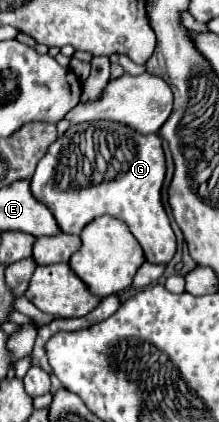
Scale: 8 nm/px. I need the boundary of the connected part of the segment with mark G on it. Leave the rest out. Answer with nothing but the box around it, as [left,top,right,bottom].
[30,122,176,264]

